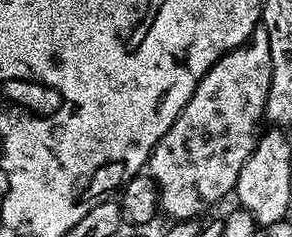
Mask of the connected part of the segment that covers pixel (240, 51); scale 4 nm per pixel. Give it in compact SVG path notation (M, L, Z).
M262 24L255 27L247 41L227 51L219 57L217 64L213 64L213 68L209 68L177 120L173 120L169 132L161 136L151 151L149 173L159 185L159 205L164 215L167 213L171 220L198 219L198 214L205 213L210 206L217 205L226 194L230 195L234 191L237 176L241 176L241 168L245 160L249 160L261 133L259 121L262 123L265 118L272 76L269 32Z

